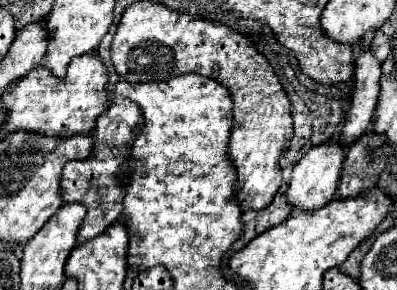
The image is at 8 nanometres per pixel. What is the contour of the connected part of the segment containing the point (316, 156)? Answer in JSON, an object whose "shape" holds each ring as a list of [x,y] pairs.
{"shape":[[[326,141],[320,143],[316,147],[312,147],[292,169],[292,179],[290,179],[290,187],[286,191],[286,197],[290,201],[290,205],[296,211],[314,211],[320,209],[322,205],[330,203],[334,199],[334,193],[338,189],[340,183],[340,173],[342,173],[342,163],[346,159],[346,151],[344,145],[340,141]]]}

